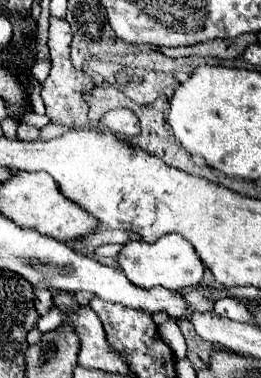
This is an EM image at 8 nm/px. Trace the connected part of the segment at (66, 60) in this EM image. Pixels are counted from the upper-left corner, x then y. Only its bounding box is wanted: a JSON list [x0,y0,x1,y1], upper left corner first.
[42,17,94,127]

